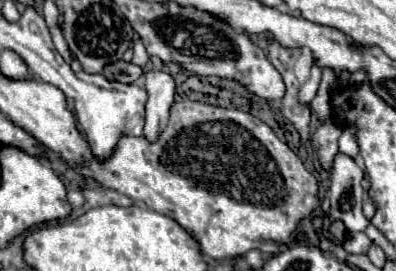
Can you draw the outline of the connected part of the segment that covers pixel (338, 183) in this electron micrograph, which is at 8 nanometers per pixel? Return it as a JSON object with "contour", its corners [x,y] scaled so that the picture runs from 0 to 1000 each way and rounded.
{"contour":[[[866,561],[846,568],[841,613],[836,613],[841,679],[831,694],[831,738],[836,738],[831,797],[846,812],[866,812],[871,834],[896,856],[912,856],[932,834],[932,812],[912,782],[917,649],[922,635],[896,583]]]}

